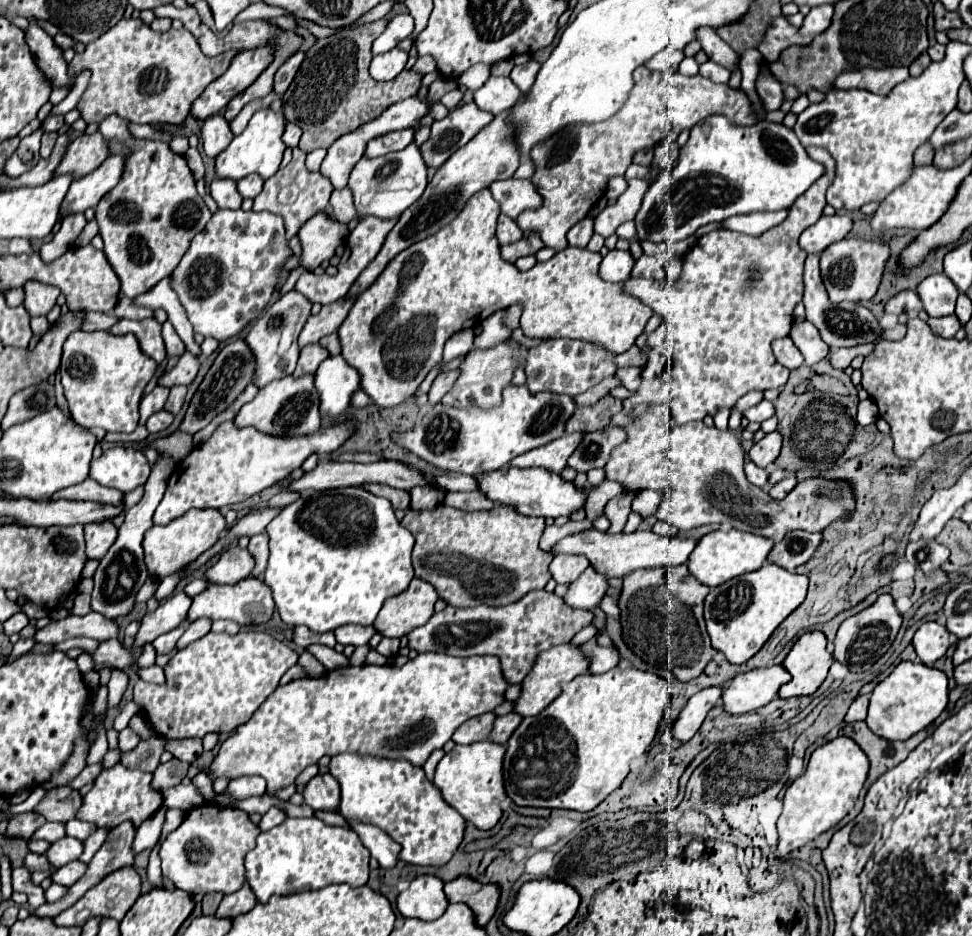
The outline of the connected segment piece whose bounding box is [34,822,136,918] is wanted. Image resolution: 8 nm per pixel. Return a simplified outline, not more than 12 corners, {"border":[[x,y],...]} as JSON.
{"border":[[136,828],[110,830],[86,874],[64,898],[36,908],[34,916],[58,916],[102,878],[134,864]]}

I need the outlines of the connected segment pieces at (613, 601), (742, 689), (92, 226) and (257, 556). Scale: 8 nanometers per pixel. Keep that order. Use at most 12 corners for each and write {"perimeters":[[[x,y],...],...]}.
{"perimeters":[[[602,598],[600,610],[606,616],[620,616],[618,598]],[[782,664],[736,674],[722,690],[734,716],[762,708],[790,674]],[[96,220],[88,222],[80,236],[76,238],[77,246],[90,244],[98,234]],[[268,536],[250,538],[248,552],[256,566],[252,578],[262,578],[268,562]]]}

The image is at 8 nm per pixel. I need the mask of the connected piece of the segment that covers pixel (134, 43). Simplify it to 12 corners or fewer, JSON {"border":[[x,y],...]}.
{"border":[[120,20],[70,62],[76,110],[180,128],[238,50]]}

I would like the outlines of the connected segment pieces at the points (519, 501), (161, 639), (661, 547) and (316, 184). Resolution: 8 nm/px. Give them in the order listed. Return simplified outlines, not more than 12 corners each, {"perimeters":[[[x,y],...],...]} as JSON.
{"perimeters":[[[542,468],[476,474],[478,492],[524,516],[584,508],[576,490]],[[178,626],[152,642],[158,656],[170,654],[186,626]],[[650,530],[562,538],[554,554],[582,554],[608,578],[686,564],[696,540]],[[292,162],[264,182],[254,212],[284,218],[286,238],[314,214],[330,210],[332,184]]]}

